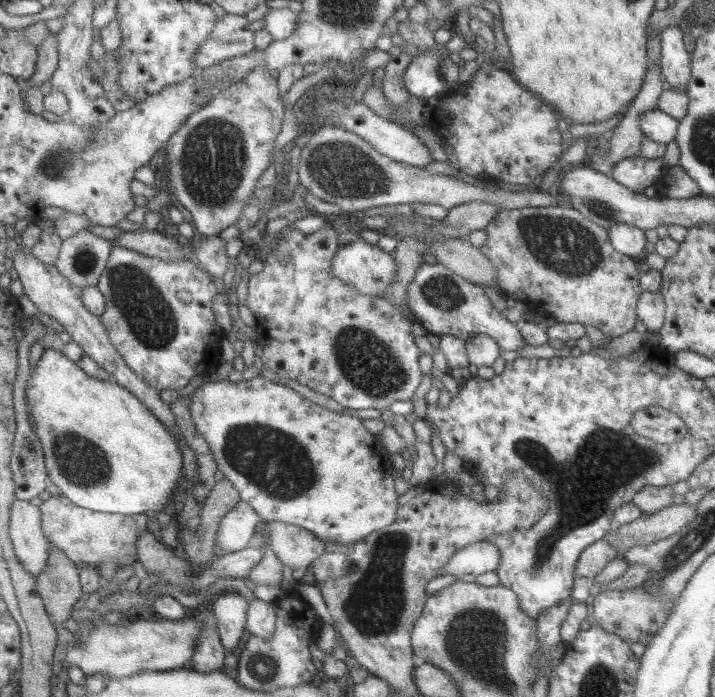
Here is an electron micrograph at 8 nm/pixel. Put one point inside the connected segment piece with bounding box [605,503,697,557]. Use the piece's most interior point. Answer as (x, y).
(669, 520)

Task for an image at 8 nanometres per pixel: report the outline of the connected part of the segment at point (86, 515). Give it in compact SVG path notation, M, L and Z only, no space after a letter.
M62 494L51 496L49 500L43 501L39 508L41 508L41 518L43 518L43 532L49 537L52 546L61 547L61 549L65 550L69 557L75 561L75 565L77 565L79 570L81 570L83 565L89 565L89 567L101 570L99 565L103 561L111 561L113 559L121 561L123 566L131 565L138 560L138 542L141 535L148 530L149 514L122 515L94 511L76 506Z

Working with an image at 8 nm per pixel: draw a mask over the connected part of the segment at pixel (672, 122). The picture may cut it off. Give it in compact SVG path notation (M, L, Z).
M657 107L641 112L637 115L637 122L639 122L639 128L641 128L644 137L653 140L653 142L666 146L668 142L676 138L678 120L657 110Z

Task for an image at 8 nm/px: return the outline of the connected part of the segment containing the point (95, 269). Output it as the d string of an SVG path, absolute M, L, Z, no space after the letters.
M84 231L64 240L55 266L76 286L98 286L114 248L113 241Z

